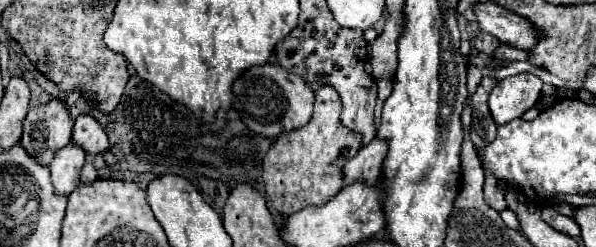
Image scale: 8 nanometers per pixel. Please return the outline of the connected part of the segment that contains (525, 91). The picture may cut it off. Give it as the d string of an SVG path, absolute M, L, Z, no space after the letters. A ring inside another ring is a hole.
M515 74L499 80L489 94L489 110L497 124L521 118L541 96L543 82L535 74Z

